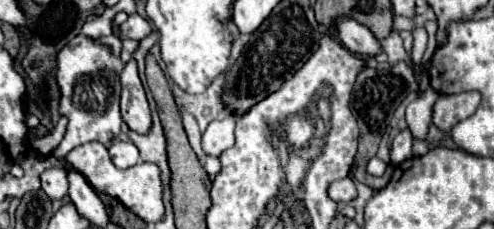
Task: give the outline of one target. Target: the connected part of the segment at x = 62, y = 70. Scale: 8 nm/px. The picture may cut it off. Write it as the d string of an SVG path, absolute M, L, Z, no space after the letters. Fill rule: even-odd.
M86 35L74 37L60 53L58 53L58 85L62 91L60 99L60 113L70 119L66 135L58 149L54 151L54 157L64 161L64 157L78 145L100 141L110 143L122 127L120 117L120 71L124 67L124 61L120 57L114 57L110 47L96 45Z

